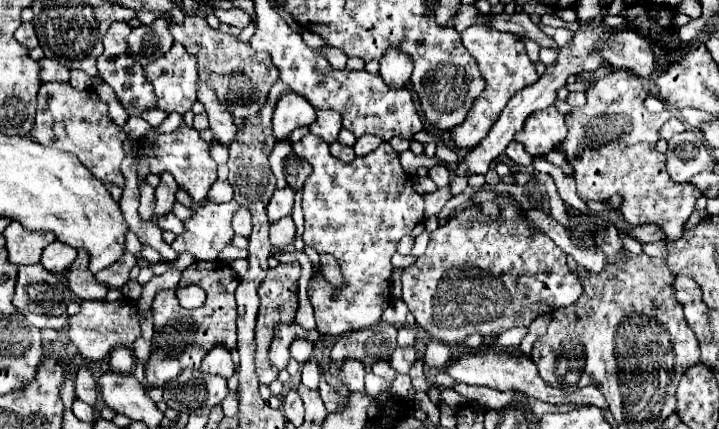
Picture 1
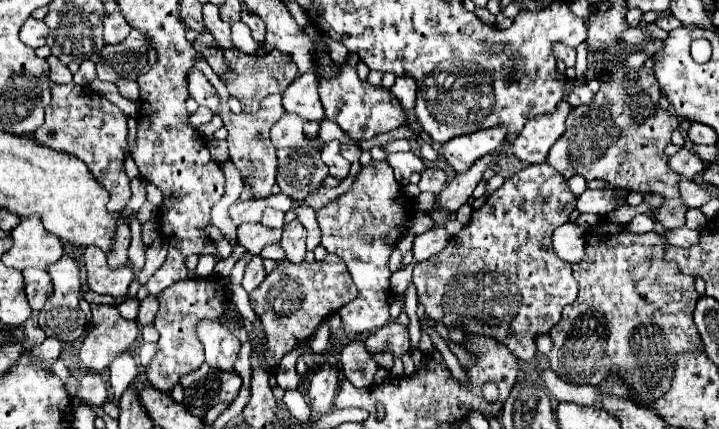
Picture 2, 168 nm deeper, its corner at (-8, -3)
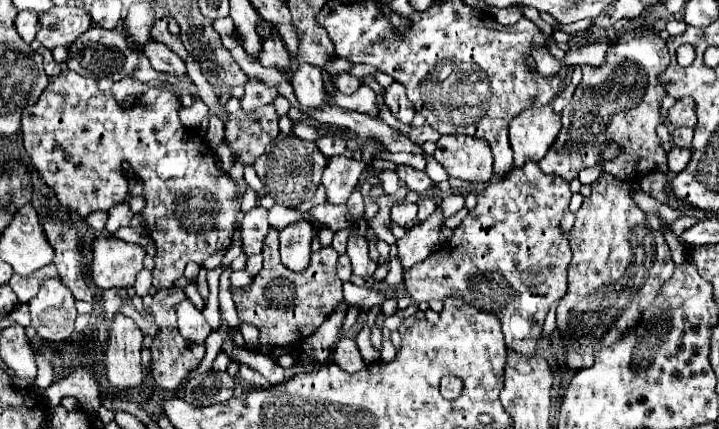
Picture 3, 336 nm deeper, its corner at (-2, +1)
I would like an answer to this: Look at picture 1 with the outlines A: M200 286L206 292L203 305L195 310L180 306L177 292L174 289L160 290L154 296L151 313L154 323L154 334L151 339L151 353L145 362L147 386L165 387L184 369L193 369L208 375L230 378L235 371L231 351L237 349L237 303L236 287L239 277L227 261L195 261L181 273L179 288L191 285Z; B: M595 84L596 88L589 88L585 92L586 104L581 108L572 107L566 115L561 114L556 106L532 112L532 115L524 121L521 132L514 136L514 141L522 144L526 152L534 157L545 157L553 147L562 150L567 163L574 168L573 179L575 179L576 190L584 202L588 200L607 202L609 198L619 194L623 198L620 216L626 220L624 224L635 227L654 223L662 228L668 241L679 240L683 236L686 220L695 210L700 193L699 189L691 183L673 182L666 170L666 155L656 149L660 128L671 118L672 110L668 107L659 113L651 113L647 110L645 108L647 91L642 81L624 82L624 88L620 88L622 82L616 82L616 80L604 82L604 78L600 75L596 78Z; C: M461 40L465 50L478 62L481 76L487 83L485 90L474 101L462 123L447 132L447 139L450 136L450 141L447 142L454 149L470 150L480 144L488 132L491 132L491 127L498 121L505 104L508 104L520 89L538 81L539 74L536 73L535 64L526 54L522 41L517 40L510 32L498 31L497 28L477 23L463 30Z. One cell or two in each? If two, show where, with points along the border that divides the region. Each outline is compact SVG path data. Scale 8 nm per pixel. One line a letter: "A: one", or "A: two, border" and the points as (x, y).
A: two, border (229, 350), (223, 344), (216, 343), (201, 360), (198, 368), (199, 371)
B: two, border (563, 115), (566, 135), (554, 146)
C: one

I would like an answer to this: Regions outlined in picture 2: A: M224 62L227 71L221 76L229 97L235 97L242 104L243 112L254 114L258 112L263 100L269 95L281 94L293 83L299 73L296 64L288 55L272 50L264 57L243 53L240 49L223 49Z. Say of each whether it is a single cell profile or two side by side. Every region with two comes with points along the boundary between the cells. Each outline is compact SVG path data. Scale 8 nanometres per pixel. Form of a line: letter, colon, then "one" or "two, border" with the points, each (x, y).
A: one

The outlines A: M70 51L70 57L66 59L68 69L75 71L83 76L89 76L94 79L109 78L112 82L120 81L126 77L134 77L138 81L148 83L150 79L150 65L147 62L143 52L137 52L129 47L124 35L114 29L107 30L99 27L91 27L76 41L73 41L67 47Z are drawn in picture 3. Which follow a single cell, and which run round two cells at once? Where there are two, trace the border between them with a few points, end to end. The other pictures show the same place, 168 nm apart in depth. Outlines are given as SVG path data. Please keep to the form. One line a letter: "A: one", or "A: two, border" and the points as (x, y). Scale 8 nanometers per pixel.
A: one

